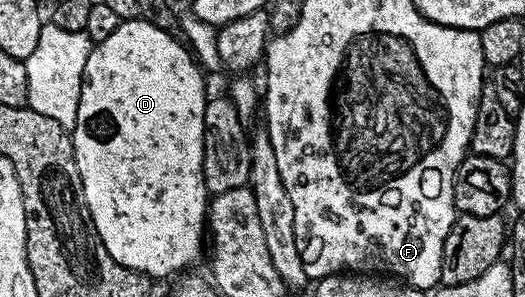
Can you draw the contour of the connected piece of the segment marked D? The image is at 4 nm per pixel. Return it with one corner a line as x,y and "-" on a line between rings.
139,17
121,21
120,26
114,28
114,33
111,36
106,36
106,40
95,43
86,60
84,83
80,86
76,127
70,131
74,156
84,189
84,199
88,205
94,228
98,232
102,244
106,244
106,252
110,252
110,256
114,256
114,260
118,260
118,264
131,270
137,270
140,274
147,274
152,280
163,280
169,276
179,275
192,268
192,265
199,260
200,249
203,246
205,249
206,246
206,223
208,222
208,207
210,205
210,195
204,183
205,75
196,58
190,53
189,47
179,37
177,37
178,39
172,37
176,36

